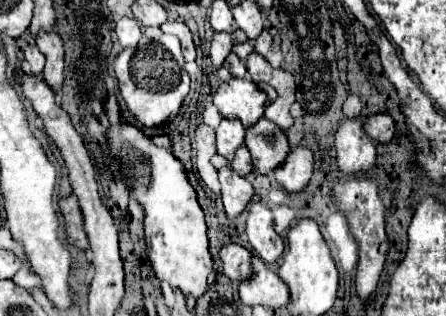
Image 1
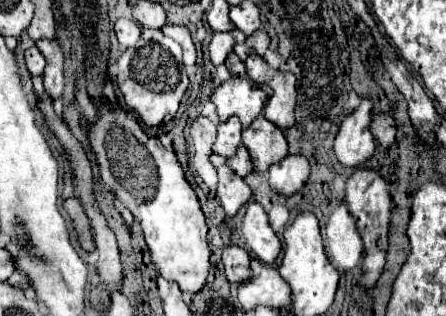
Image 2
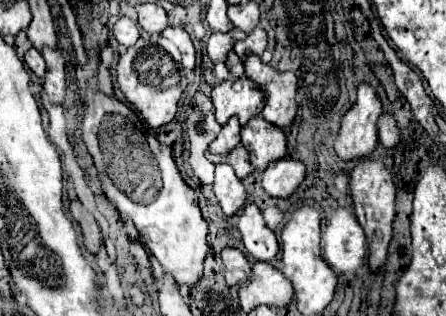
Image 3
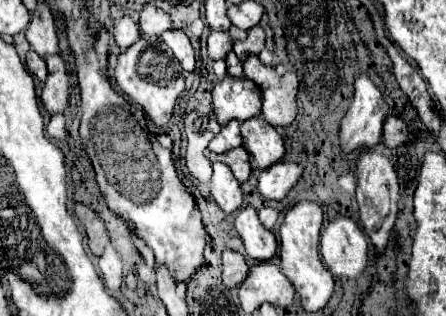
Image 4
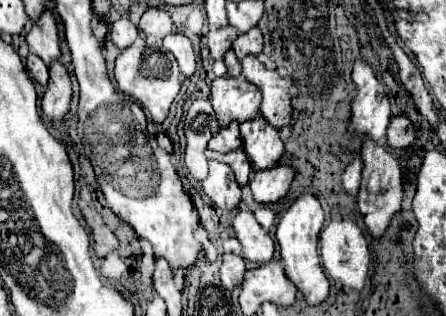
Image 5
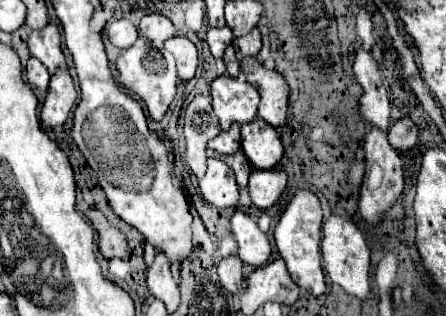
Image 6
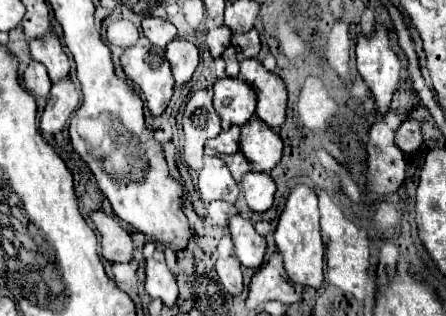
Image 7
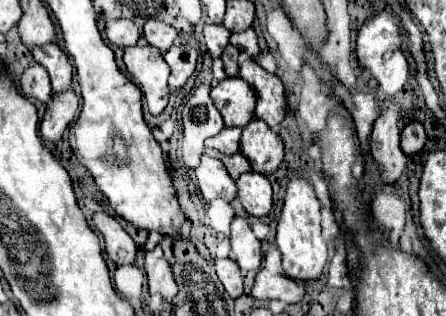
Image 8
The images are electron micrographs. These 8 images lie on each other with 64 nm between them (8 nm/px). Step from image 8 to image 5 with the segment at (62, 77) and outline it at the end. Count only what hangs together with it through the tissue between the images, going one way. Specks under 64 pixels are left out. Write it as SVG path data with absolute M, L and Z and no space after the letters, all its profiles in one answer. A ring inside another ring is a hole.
M44 10L40 18L34 22L34 26L26 32L26 42L30 46L30 52L40 56L46 66L50 66L52 60L60 58L60 44L58 44L58 28L54 16Z

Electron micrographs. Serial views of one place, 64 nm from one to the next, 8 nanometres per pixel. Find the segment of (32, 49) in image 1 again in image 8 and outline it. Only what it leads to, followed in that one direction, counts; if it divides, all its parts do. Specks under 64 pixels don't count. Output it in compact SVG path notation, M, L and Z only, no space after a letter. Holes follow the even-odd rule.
M32 64L20 76L20 90L34 102L48 102L52 98L52 86L48 72L40 64Z

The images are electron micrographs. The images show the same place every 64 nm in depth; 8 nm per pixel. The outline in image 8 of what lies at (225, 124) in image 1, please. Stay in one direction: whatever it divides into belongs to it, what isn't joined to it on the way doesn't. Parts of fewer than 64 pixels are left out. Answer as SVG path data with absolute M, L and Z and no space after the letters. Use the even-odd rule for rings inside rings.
M224 128L218 136L206 140L206 148L214 148L222 154L236 154L240 148L240 128Z

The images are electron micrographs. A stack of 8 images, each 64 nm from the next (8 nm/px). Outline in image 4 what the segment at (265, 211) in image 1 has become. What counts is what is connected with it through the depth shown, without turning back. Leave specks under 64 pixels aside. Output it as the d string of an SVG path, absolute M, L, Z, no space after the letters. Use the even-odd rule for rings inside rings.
M244 206L238 212L234 226L236 226L236 230L238 230L238 234L240 234L242 242L244 242L246 254L252 260L268 262L270 258L274 258L276 248L278 248L276 236L262 226L254 206Z

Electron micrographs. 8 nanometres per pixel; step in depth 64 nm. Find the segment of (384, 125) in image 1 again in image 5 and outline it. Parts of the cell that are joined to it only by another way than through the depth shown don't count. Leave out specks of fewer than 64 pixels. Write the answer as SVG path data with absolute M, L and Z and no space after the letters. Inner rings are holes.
M396 116L388 124L386 142L390 148L408 148L414 142L414 126L408 118Z

